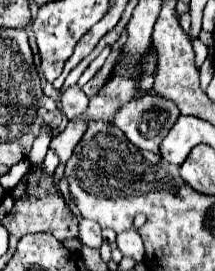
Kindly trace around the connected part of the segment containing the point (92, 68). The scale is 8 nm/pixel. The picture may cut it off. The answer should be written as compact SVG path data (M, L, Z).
M107 46L100 53L100 55L98 55L98 57L96 57L96 59L94 59L94 61L92 61L90 65L88 65L88 69L86 69L86 71L82 73L82 77L78 79L78 85L80 85L80 87L82 87L82 85L84 85L86 81L90 81L90 79L92 79L92 77L96 75L96 71L98 71L98 69L100 69L100 67L104 65L104 61L106 61L110 52L111 52L111 47Z

